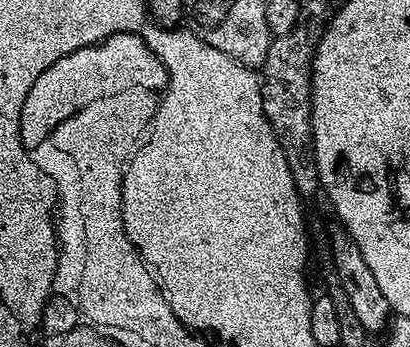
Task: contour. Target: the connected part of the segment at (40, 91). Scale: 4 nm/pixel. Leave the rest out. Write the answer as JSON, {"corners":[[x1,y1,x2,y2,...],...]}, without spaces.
{"corners":[[112,34,102,42,93,46,84,46,51,64,35,84,31,84,31,92,25,94,23,100,23,112,21,113,21,143,23,148,33,148,51,128,53,122,63,120,73,110,81,108,85,102,99,94,107,94,113,90,161,90,169,85,169,74,165,71,165,65,155,56,155,52,137,34]]}

